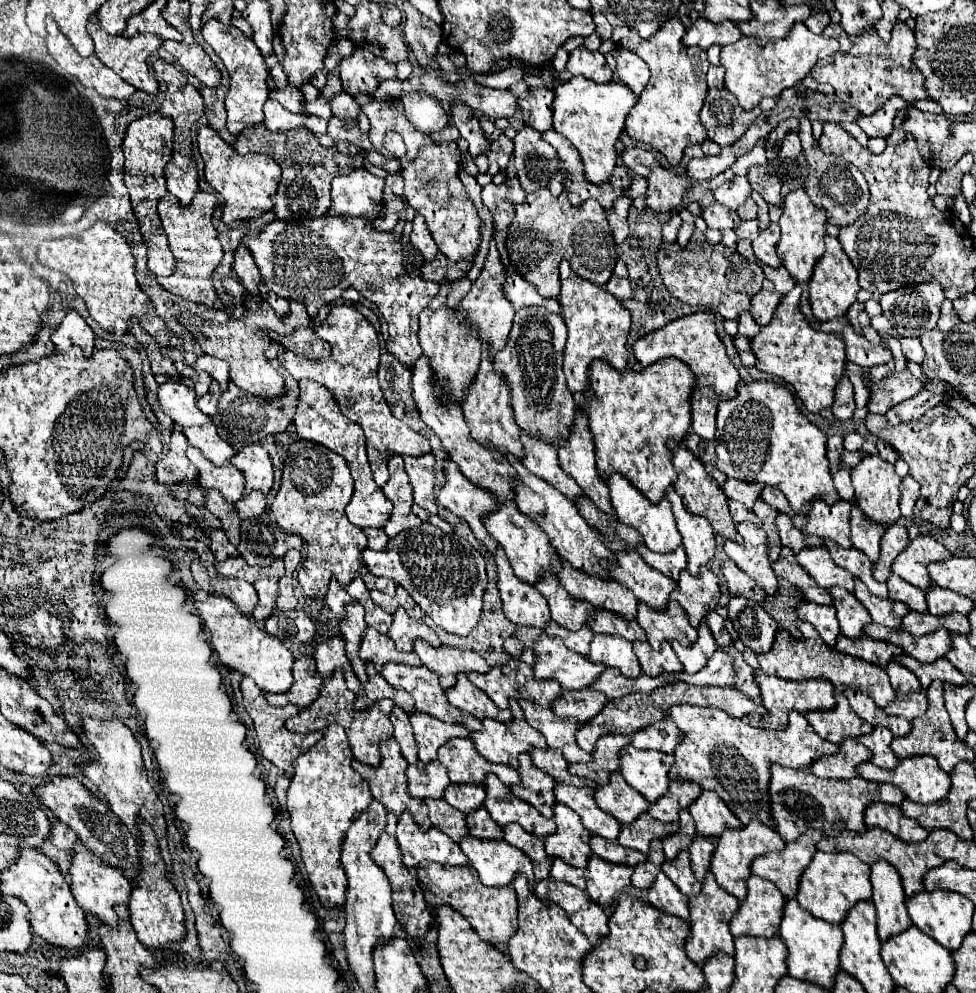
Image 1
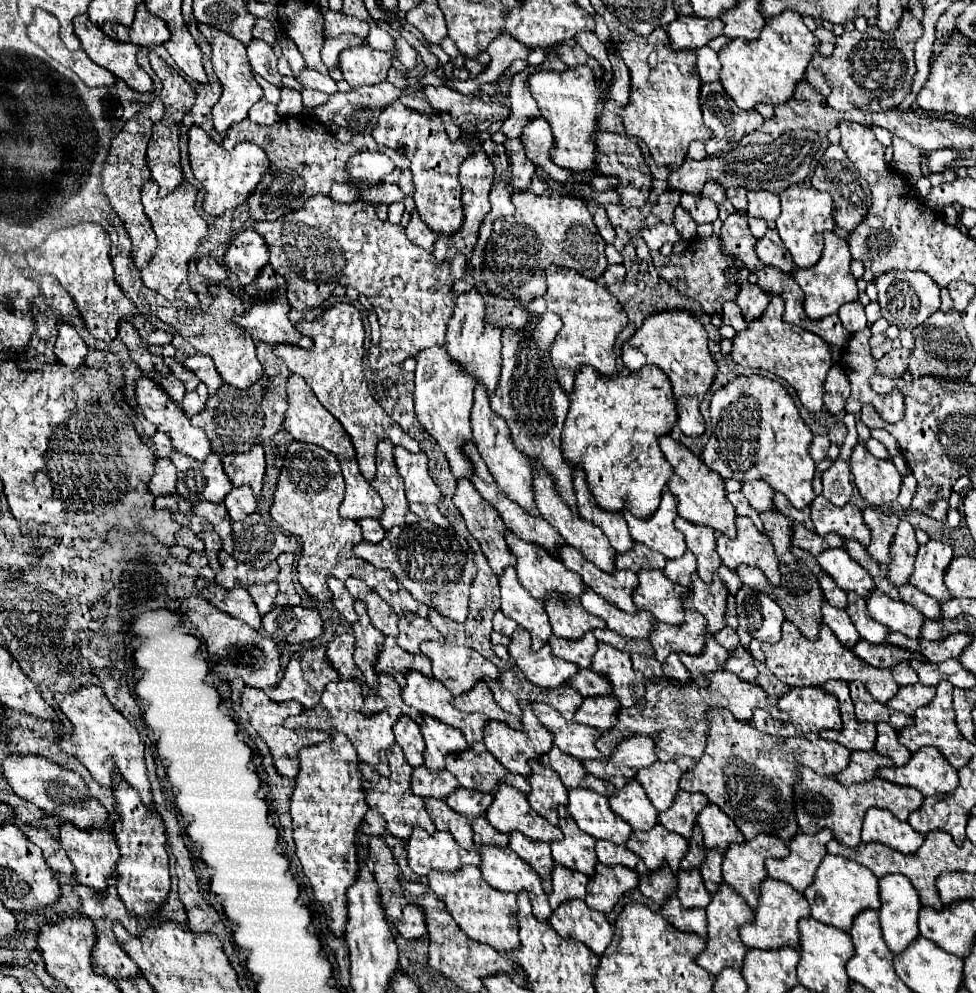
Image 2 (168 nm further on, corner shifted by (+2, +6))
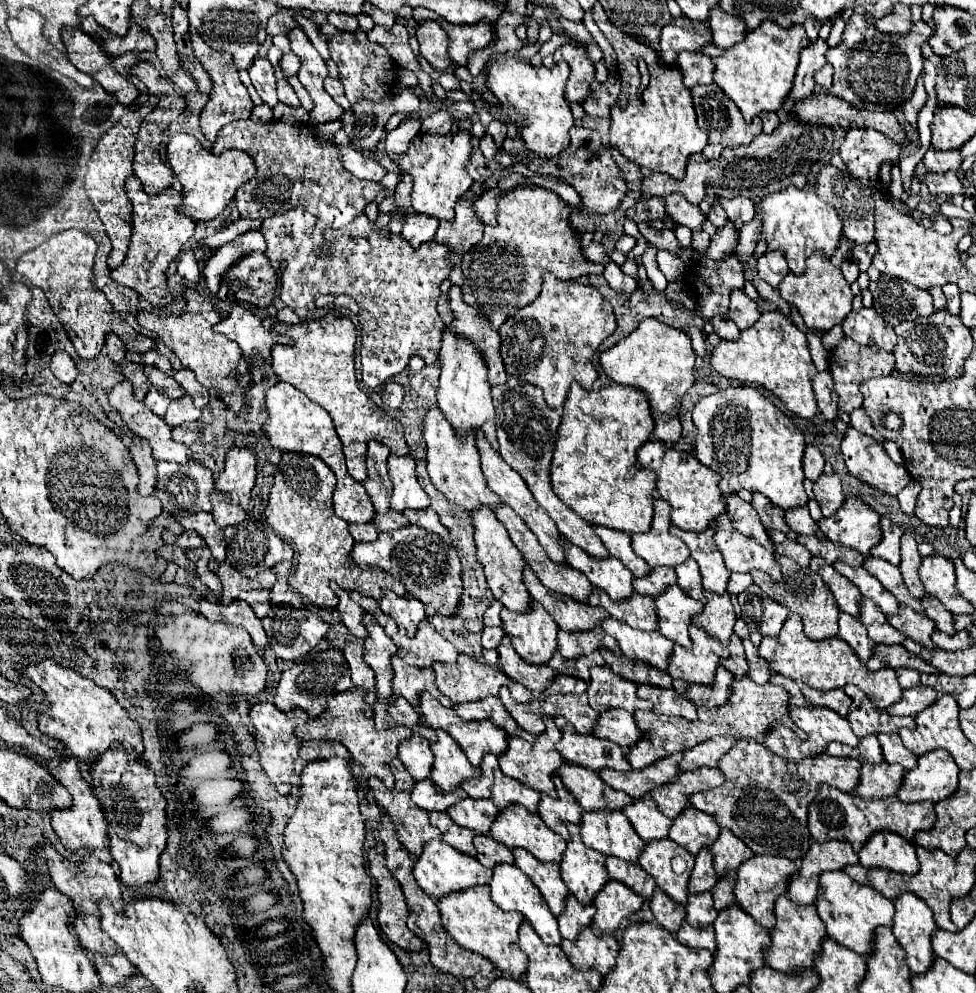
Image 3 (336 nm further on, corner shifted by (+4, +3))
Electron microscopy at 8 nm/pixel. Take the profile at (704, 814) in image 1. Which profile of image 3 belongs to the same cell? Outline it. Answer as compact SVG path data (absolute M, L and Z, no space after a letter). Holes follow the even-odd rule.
M720 829L716 843L710 845L710 853L714 857L714 869L718 875L724 875L726 869L736 869L742 861L750 859L752 849L740 841L730 829Z

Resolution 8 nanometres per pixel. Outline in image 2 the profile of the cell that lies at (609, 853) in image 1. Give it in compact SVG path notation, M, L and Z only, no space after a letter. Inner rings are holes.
M596 842L596 852L598 852L600 864L606 864L606 866L622 864L622 866L626 866L630 870L636 870L638 874L648 874L650 872L650 870L646 870L642 858L638 858L626 846L614 846L610 842Z

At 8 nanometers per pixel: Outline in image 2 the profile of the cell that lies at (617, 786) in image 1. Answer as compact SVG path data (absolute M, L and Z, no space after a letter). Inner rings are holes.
M636 780L618 790L618 794L610 798L610 806L634 830L650 830L658 824L658 810L652 806L644 788Z

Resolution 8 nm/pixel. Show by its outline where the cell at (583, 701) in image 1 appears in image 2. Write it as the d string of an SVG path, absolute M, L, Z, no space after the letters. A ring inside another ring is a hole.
M602 696L602 698L584 698L578 714L574 714L574 722L592 726L600 732L612 730L618 716L618 698Z

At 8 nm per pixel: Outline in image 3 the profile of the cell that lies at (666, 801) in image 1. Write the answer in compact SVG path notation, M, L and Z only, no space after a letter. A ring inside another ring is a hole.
M688 807L684 813L680 813L680 817L674 819L668 837L696 855L702 847L710 845L718 833L720 827L716 821L712 821L712 817L708 817L708 813L700 813L696 807Z

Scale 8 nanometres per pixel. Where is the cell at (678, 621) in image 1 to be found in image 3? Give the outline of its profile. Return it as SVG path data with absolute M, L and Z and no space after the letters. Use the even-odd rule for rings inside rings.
M690 625L688 631L692 637L692 647L674 647L672 659L668 659L668 673L670 677L682 679L686 683L712 685L720 657L728 657L728 649L722 647L720 641L708 637L708 633L704 633L700 627Z

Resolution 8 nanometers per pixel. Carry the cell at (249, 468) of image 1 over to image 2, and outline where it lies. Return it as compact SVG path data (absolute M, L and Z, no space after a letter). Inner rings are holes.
M260 444L248 450L246 454L224 454L222 466L232 486L248 484L254 496L260 496L264 480L264 450Z

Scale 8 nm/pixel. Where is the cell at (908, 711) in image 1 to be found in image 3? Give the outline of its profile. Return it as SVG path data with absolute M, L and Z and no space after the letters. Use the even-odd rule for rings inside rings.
M918 685L918 687L912 687L912 689L904 691L904 697L896 705L890 705L886 711L892 713L892 715L912 715L914 717L922 709L930 707L936 701L936 697L938 695L932 687Z

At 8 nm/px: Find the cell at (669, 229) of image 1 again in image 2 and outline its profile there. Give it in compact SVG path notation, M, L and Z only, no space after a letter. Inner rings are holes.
M666 224L642 228L640 234L642 234L644 242L648 244L648 248L662 248L664 244L676 244L676 242L682 240L678 230L674 226L666 226Z

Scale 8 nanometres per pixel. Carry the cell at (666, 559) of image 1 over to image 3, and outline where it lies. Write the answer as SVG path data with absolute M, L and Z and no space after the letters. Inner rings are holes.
M690 557L688 561L684 561L682 565L676 567L676 575L678 575L678 587L690 595L692 599L704 603L704 593L702 593L702 577L700 577L700 571L698 571L698 565L696 561Z

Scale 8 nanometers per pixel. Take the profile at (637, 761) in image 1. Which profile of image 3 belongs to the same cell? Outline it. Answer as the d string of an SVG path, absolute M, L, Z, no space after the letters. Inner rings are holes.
M694 769L694 771L684 771L680 773L680 777L676 777L676 781L662 785L660 789L652 789L652 799L656 801L658 809L674 819L680 811L684 811L690 803L688 797L692 793L698 791L706 791L706 789L714 789L718 785L724 783L724 777L720 773L720 769Z

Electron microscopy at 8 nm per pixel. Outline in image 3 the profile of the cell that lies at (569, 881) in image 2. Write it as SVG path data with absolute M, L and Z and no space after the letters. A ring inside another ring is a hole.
M568 895L566 897L566 905L564 905L564 913L560 913L558 917L558 925L560 925L560 933L564 939L574 941L578 937L578 933L590 925L594 917L594 905L586 907L582 903L576 901L576 897Z

